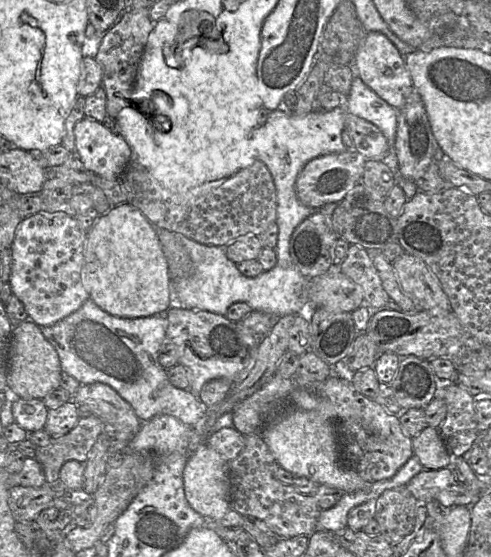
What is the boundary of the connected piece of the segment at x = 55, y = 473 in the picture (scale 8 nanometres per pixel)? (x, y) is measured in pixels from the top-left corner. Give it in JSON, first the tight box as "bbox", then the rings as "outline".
{"bbox":[35,415,104,484],"outline":[[[95,415],[80,418],[69,433],[52,437],[48,445],[37,447],[35,459],[42,467],[47,484],[59,479],[60,469],[65,462],[75,460],[85,463],[104,429],[104,422]]]}

